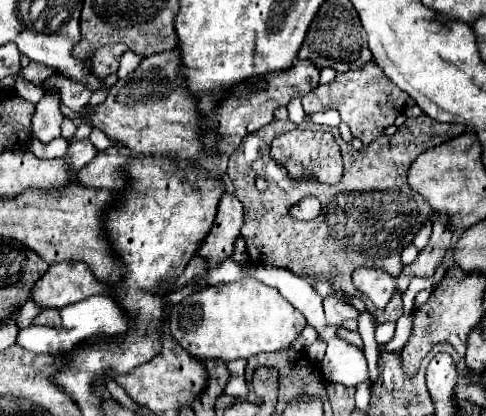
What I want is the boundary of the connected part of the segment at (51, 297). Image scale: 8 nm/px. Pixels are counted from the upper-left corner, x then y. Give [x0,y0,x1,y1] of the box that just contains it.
[31,262,113,308]

